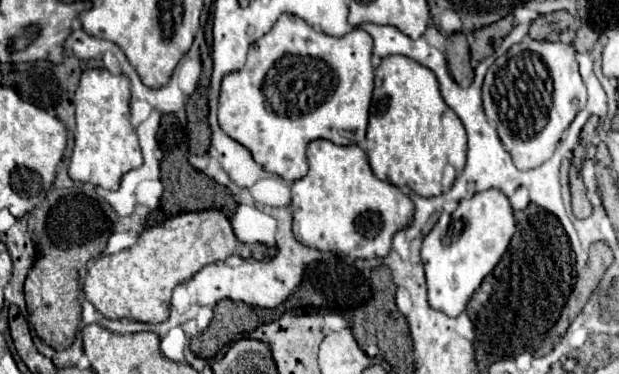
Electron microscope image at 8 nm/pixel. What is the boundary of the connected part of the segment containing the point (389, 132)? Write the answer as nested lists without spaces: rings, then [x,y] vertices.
[[[392,55],[382,59],[376,69],[374,77],[374,97],[370,105],[370,121],[368,121],[368,135],[366,135],[366,155],[374,175],[382,181],[388,181],[396,187],[408,185],[422,197],[442,195],[442,171],[446,165],[454,165],[456,171],[466,163],[466,131],[458,115],[444,103],[436,75],[420,65],[414,59],[404,55]]]

